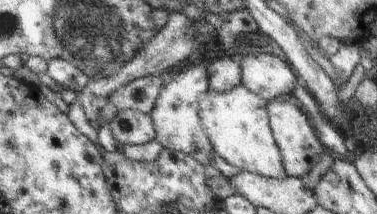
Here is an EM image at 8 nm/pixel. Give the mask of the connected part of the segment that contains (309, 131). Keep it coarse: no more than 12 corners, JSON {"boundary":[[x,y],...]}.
{"boundary":[[288,97],[267,101],[286,174],[301,180],[325,153]]}

